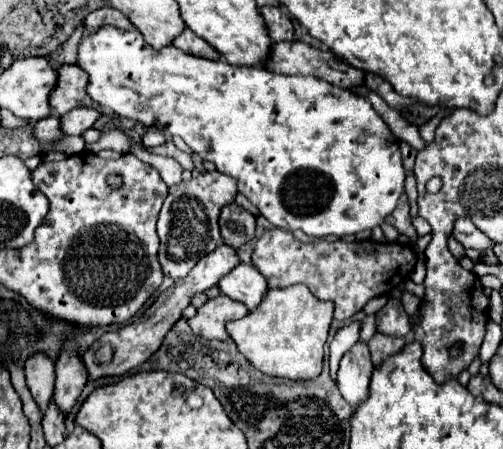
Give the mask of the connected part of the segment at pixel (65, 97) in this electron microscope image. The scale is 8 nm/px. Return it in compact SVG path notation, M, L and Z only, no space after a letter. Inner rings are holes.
M64 64L58 70L58 76L60 76L58 86L50 96L50 104L52 104L52 110L54 110L56 116L62 116L62 114L66 114L66 112L70 112L72 108L78 108L78 106L88 106L88 108L102 110L86 94L88 74L80 66Z

